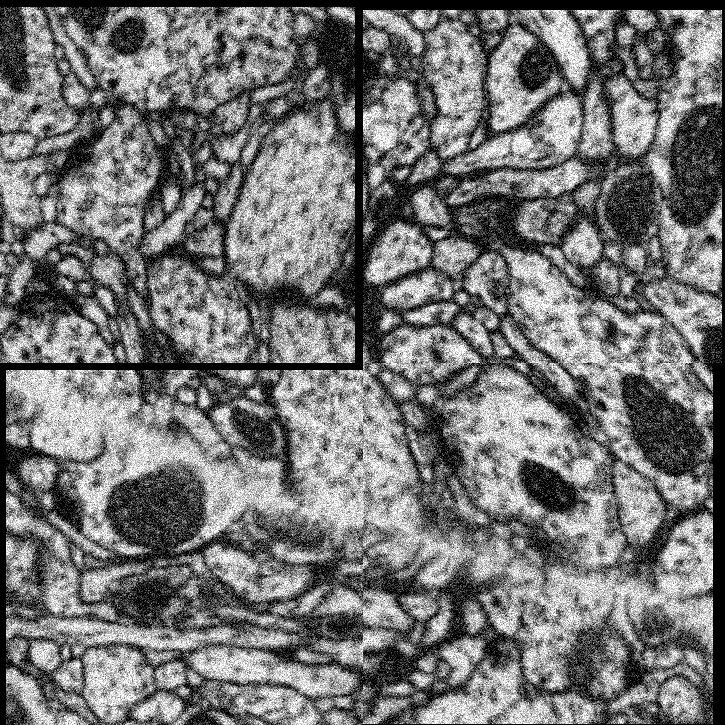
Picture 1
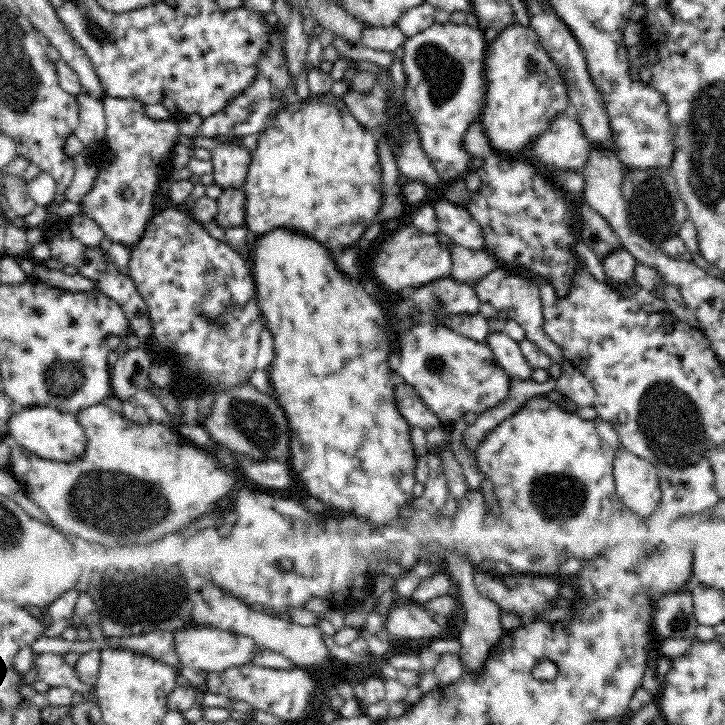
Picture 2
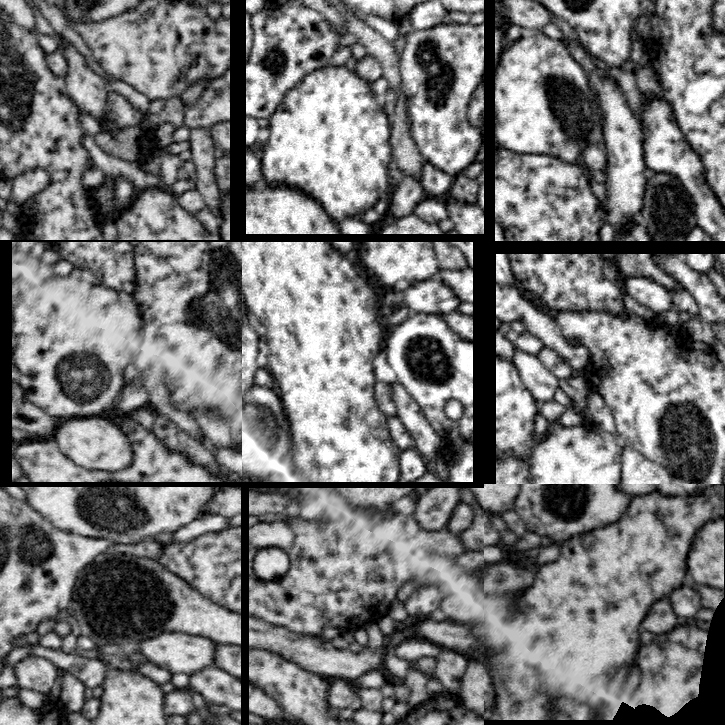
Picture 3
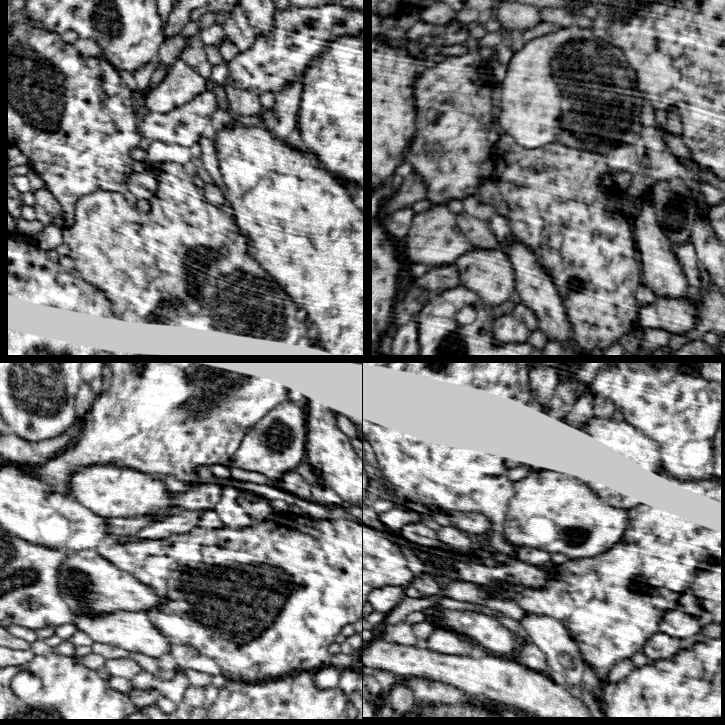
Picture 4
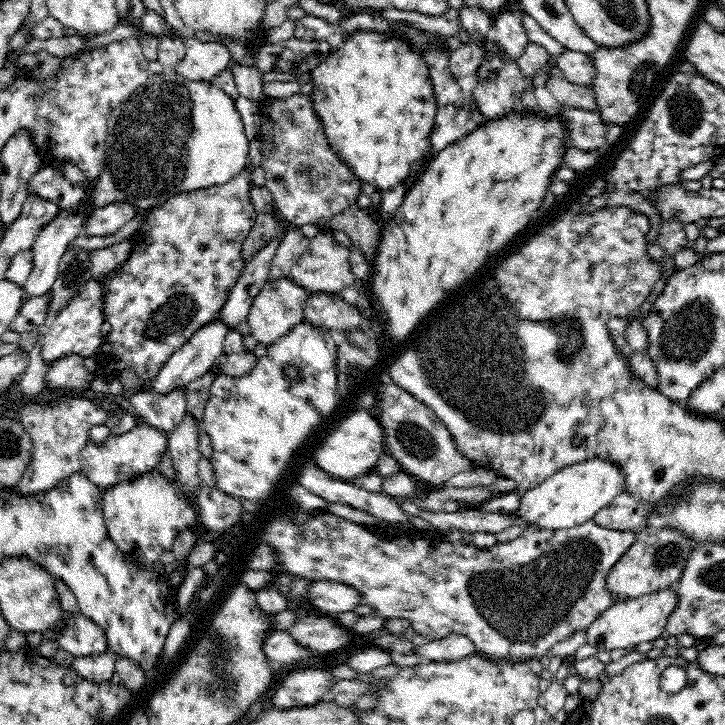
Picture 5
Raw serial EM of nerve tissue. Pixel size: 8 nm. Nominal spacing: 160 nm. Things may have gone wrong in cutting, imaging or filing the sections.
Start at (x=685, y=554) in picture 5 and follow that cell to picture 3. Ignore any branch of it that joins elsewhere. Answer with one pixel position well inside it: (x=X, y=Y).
(x=120, y=600)

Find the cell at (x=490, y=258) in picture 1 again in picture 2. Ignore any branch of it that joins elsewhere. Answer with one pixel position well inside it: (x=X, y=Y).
(x=520, y=296)

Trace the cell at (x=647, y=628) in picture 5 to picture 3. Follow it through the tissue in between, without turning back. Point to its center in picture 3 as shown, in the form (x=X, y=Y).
(x=177, y=653)

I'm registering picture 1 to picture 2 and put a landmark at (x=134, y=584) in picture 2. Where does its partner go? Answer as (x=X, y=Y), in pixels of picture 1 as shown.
(x=126, y=595)

